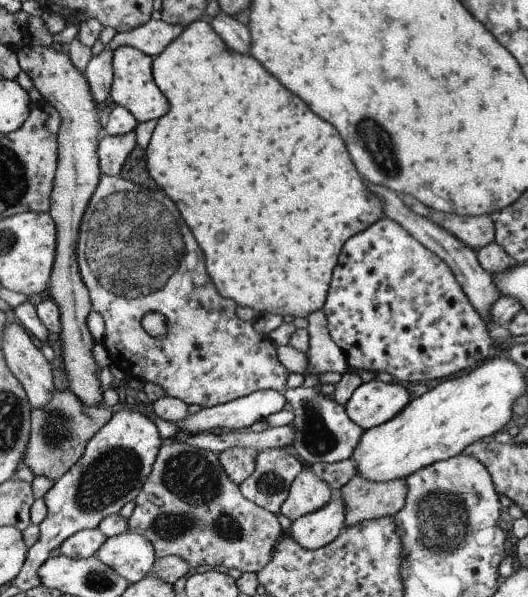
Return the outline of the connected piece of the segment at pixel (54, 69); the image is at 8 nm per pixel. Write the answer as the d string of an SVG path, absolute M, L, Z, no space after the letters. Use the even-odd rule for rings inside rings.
M29 42L16 51L16 58L20 70L28 75L35 89L55 109L62 121L56 136L58 160L48 211L56 229L56 248L46 294L57 304L60 313L59 336L63 343L62 357L68 389L83 405L98 406L105 399L105 394L100 393L99 380L95 377L95 363L91 357L91 347L95 341L93 333L86 326L86 317L91 311L90 299L78 272L75 250L83 212L101 176L96 154L96 145L102 135L97 117L99 107L94 104L86 79L72 66L65 49L55 45L35 46Z

